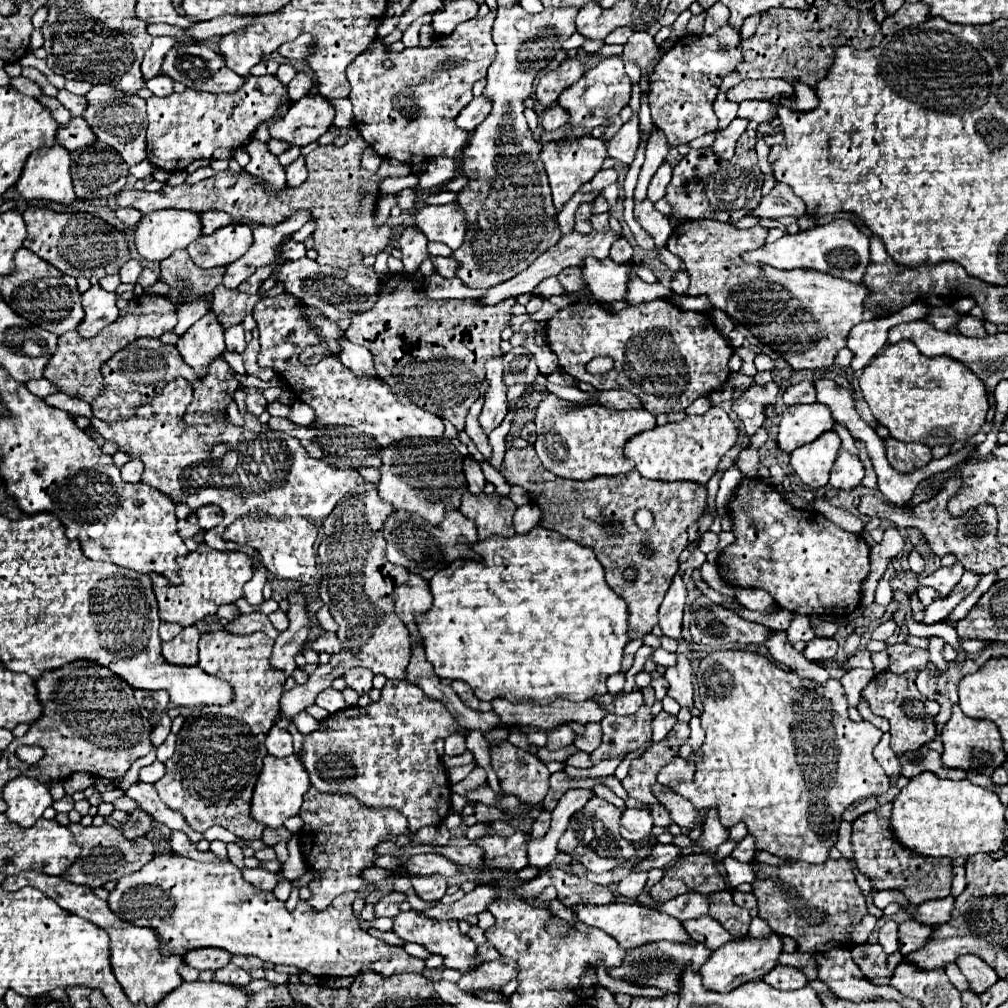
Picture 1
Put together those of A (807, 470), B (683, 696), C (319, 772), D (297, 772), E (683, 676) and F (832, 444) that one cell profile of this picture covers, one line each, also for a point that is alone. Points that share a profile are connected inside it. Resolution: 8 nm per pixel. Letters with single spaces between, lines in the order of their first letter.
A F
B E
C
D

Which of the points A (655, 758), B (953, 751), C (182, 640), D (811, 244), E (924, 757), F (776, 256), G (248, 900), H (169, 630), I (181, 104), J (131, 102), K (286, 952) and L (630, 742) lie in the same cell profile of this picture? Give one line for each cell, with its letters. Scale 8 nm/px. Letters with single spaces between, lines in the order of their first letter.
A
B
C
D F
E
G K
H
I
J
L

